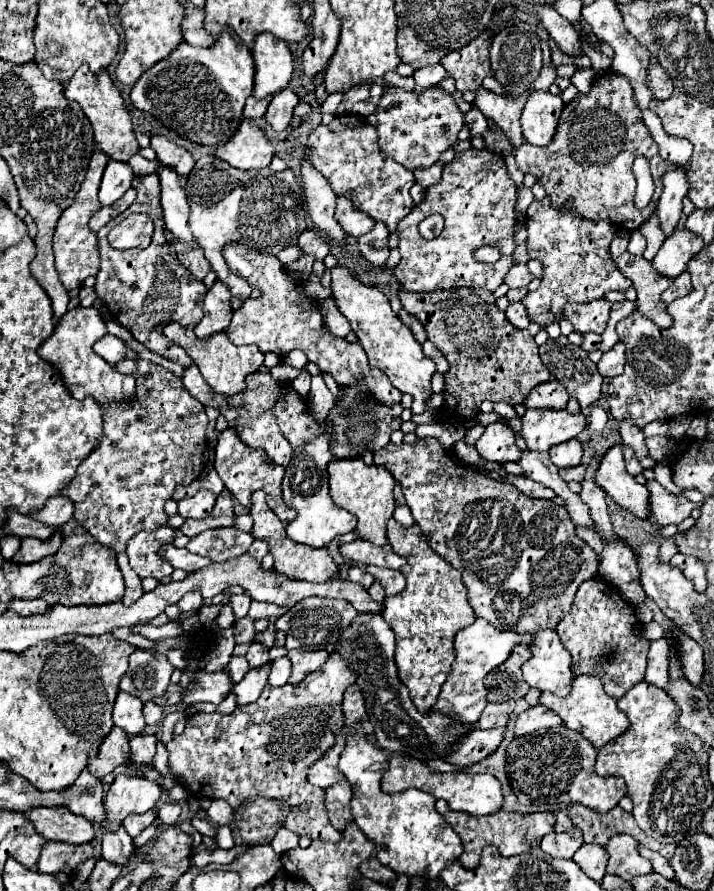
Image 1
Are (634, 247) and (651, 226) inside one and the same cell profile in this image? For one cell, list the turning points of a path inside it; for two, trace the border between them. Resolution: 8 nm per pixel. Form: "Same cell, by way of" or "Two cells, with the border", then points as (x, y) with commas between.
Two cells, with the border (639, 230), (643, 234), (643, 237), (645, 237), (646, 239), (646, 249), (642, 256)

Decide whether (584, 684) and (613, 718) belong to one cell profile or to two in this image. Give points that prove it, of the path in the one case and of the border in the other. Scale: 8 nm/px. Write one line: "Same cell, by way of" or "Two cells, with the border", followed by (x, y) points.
Same cell, by way of (594, 703)

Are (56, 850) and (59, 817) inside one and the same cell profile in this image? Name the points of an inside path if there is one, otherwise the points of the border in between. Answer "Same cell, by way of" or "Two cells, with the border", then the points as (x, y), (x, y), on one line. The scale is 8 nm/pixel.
Two cells, with the border (48, 840), (64, 841), (67, 843), (72, 843), (73, 845), (82, 845), (83, 843), (91, 842)

